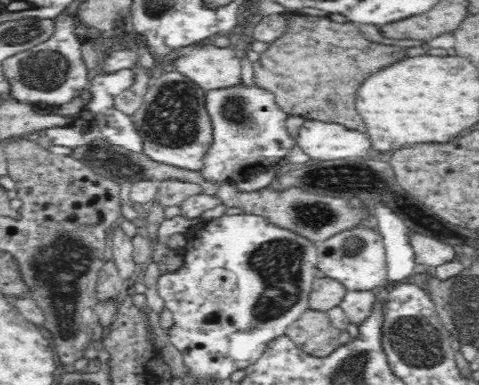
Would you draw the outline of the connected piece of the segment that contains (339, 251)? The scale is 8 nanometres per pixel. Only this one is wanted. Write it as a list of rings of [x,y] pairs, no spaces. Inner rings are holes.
[[[359,222],[349,229],[341,230],[330,238],[314,242],[317,266],[326,277],[339,281],[346,290],[374,292],[383,282],[387,271],[382,238],[375,230]]]

